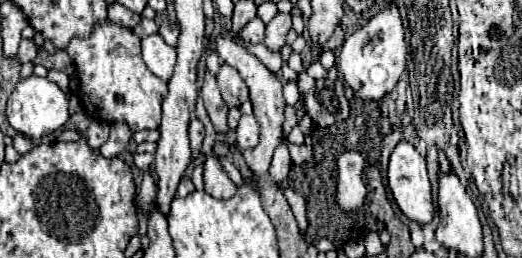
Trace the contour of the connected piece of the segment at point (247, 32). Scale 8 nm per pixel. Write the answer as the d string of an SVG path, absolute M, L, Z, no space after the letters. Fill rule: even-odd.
M259 17L251 19L251 21L239 31L239 37L245 39L245 41L249 41L249 43L263 43L263 35L265 35L265 23L263 23Z

